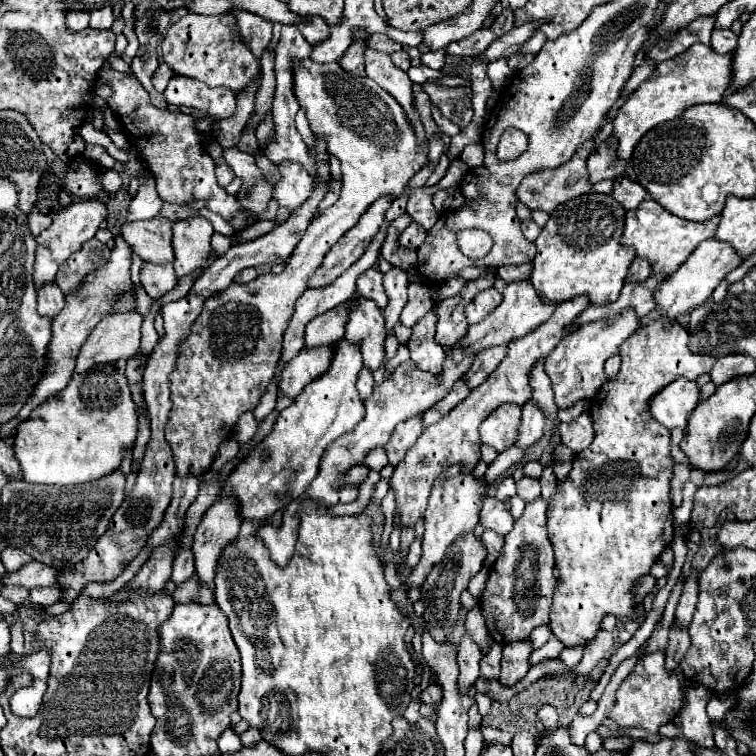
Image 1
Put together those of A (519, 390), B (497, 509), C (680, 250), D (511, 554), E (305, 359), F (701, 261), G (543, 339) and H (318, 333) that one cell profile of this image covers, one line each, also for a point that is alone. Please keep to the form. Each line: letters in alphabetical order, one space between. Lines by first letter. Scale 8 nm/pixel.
A G
B
C
D
E
F
H

